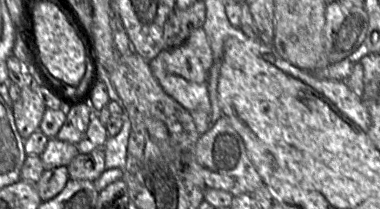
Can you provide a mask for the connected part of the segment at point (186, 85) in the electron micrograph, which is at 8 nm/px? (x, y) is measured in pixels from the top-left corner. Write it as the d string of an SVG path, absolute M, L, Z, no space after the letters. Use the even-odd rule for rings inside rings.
M164 51L150 60L149 65L163 90L185 109L189 112L201 110L211 113L208 80L198 84L170 74L165 69Z

